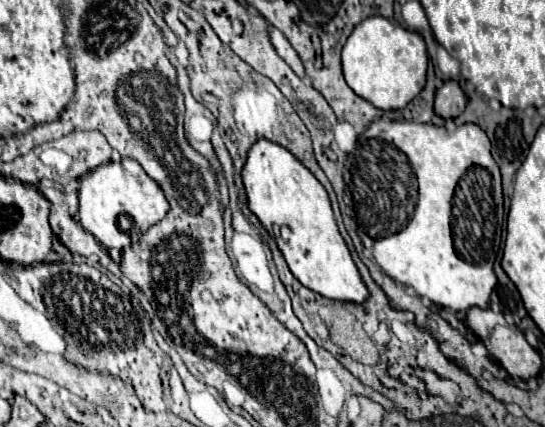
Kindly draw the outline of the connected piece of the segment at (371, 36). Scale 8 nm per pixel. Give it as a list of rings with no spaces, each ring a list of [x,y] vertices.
[[[367,17],[363,19],[353,33],[349,35],[343,51],[343,77],[347,85],[361,95],[365,101],[373,103],[373,107],[383,111],[403,109],[411,99],[415,99],[427,75],[427,49],[423,39],[417,33],[403,29],[401,25],[393,25],[385,17]]]

